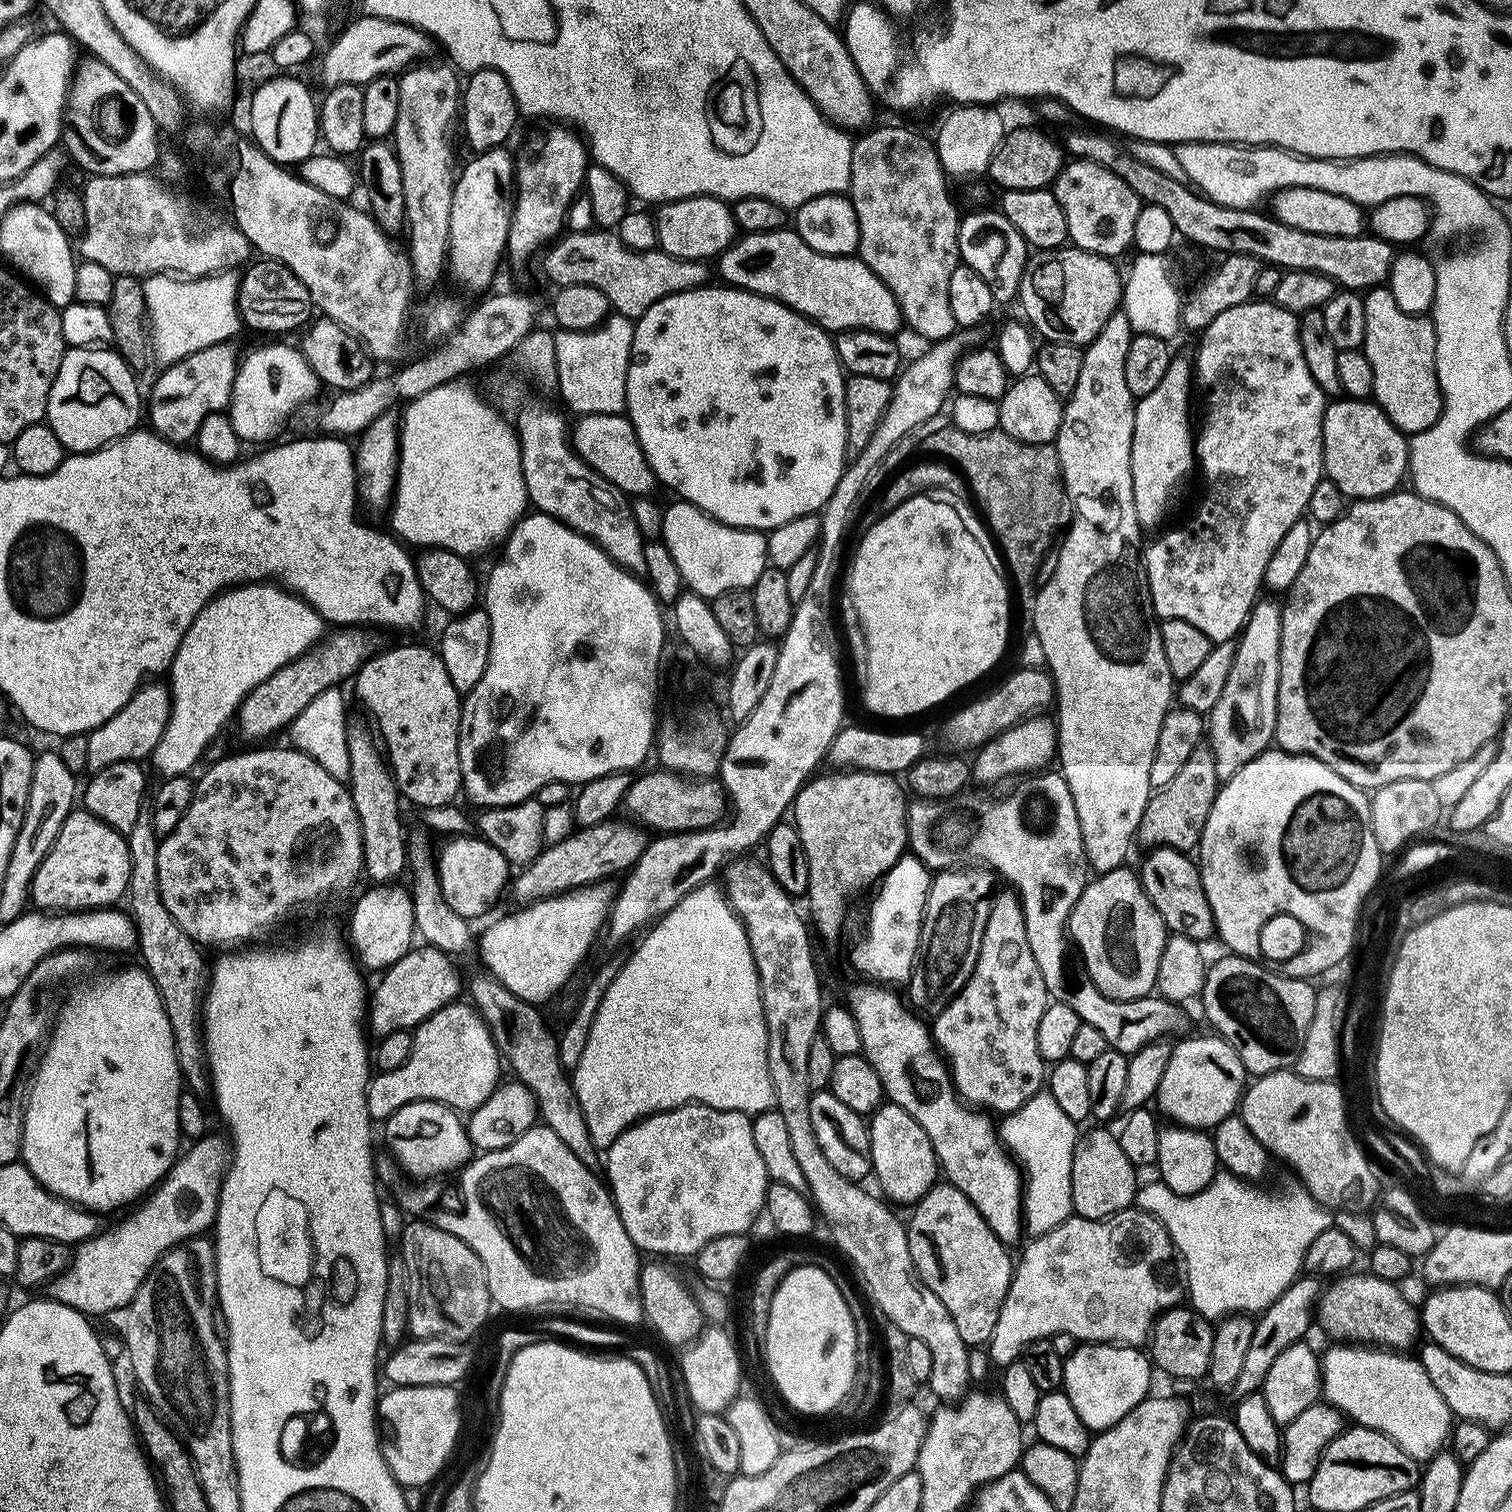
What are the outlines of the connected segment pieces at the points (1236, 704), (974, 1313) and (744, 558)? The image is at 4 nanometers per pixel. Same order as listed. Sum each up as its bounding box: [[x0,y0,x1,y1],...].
[[1206,638,1281,782],[906,1183,1014,1350],[662,502,769,598]]

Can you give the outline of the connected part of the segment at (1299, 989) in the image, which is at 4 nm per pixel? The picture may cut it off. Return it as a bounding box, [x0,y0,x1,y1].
[1202,954,1318,1078]

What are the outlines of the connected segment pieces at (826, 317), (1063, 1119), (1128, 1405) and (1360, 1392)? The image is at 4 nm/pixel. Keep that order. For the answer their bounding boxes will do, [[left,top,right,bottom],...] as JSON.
[[718,230,905,337],[999,1090,1080,1230],[1062,1344,1154,1434],[1322,1346,1454,1462]]

